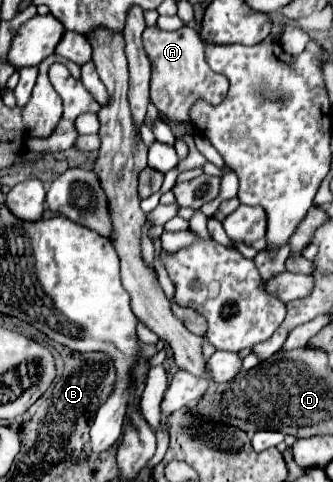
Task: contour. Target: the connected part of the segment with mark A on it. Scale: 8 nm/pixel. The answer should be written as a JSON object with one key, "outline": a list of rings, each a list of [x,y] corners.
{"outline":[[[158,25],[146,27],[142,33],[144,51],[152,63],[152,83],[150,83],[150,101],[156,105],[160,117],[170,123],[184,123],[190,129],[190,135],[196,135],[196,129],[190,119],[190,109],[196,101],[206,101],[210,105],[222,103],[228,91],[228,79],[210,69],[204,57],[204,45],[200,43],[198,33],[184,25],[178,31],[162,31]]]}

